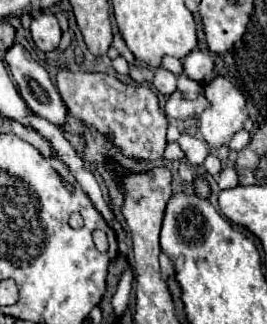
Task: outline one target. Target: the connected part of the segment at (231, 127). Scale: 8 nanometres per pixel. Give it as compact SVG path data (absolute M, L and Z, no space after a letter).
M226 77L208 83L206 97L212 105L200 115L200 133L212 149L224 147L248 119L246 99Z

